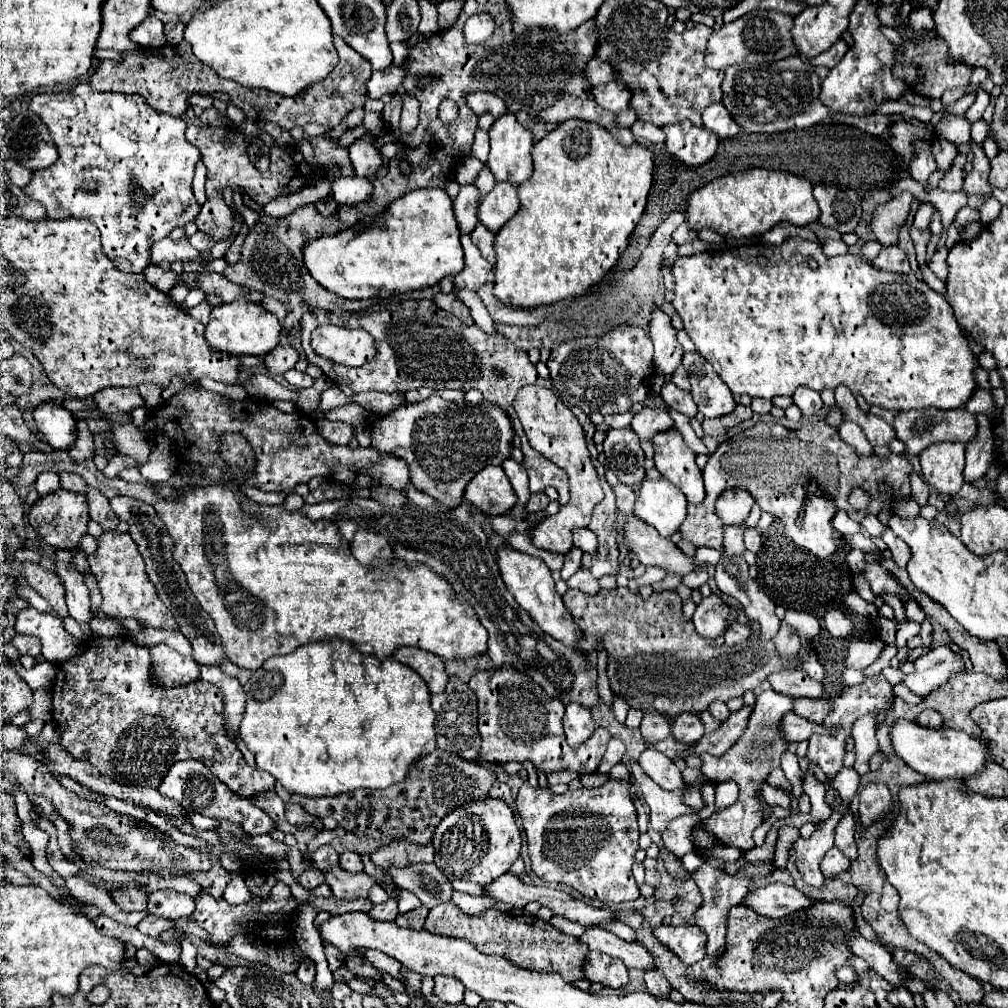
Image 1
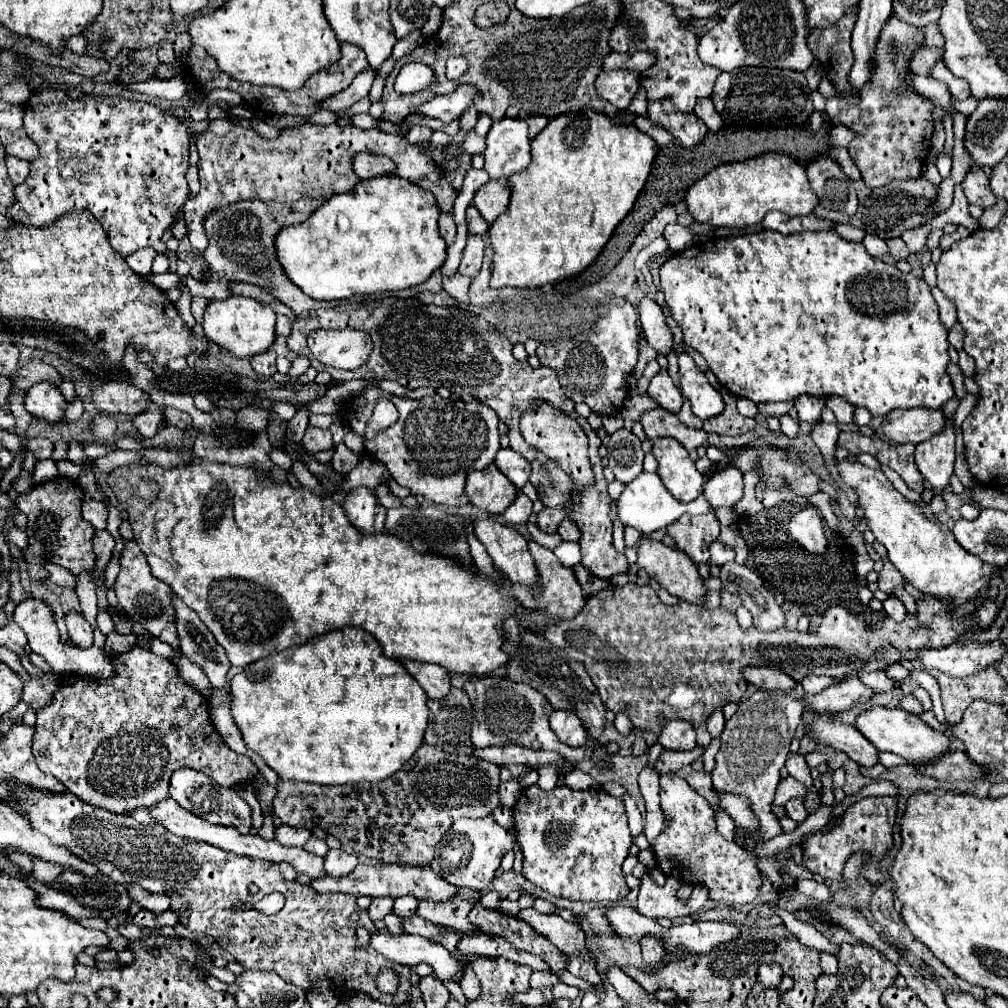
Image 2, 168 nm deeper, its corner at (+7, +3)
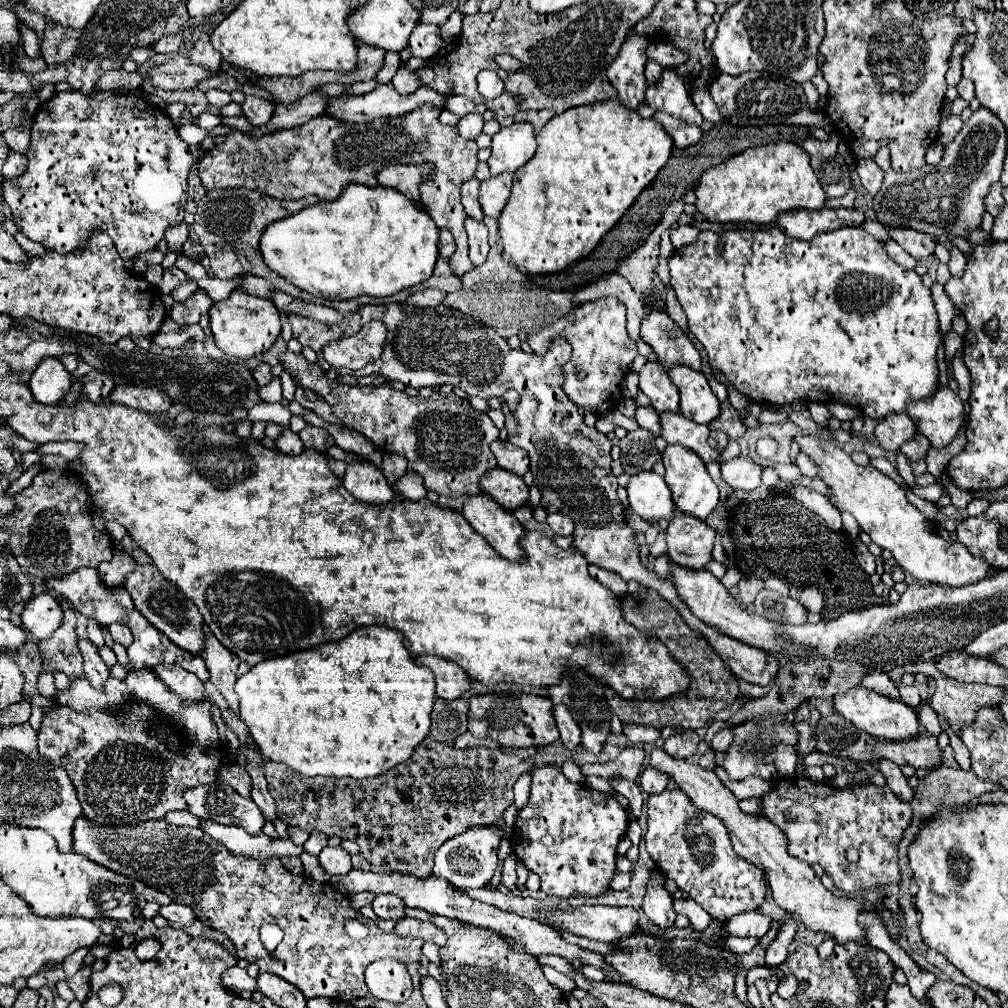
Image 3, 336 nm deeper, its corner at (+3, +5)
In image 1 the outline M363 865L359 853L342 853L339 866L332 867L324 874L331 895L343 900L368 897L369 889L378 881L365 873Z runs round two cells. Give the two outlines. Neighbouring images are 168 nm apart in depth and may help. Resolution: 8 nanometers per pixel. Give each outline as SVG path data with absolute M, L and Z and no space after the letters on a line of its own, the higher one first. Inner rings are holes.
M346 852L342 853L340 856L339 866L345 869L348 873L359 873L364 871L363 861L361 861L361 856L357 852Z
M335 866L324 874L325 883L329 885L331 895L343 900L366 898L369 889L378 881L370 877L365 871L348 873L341 866Z

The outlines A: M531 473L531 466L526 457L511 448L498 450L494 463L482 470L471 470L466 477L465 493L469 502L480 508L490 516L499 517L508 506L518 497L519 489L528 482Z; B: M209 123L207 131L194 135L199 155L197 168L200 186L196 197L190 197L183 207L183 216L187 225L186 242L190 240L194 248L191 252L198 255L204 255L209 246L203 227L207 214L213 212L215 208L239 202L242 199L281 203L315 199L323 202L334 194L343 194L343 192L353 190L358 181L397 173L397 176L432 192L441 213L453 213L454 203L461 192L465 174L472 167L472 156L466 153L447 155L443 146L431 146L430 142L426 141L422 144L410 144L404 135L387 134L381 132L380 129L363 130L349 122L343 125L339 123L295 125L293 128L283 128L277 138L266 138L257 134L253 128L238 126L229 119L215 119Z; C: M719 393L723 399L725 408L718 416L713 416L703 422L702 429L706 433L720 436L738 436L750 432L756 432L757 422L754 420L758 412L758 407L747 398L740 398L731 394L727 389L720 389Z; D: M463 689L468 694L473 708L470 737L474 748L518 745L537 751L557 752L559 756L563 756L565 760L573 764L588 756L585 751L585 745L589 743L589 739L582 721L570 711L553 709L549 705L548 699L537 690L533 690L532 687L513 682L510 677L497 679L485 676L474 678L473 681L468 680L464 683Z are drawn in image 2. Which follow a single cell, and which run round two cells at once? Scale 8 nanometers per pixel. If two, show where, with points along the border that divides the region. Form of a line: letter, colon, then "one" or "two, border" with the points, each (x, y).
A: two, border (493, 464), (506, 476), (519, 488)
B: two, border (395, 172), (395, 164), (387, 156), (364, 151), (352, 160), (352, 169), (359, 180)
C: two, border (737, 397), (736, 409), (742, 415), (753, 418)
D: two, border (553, 709), (548, 717), (548, 723), (553, 733), (568, 746), (584, 747)

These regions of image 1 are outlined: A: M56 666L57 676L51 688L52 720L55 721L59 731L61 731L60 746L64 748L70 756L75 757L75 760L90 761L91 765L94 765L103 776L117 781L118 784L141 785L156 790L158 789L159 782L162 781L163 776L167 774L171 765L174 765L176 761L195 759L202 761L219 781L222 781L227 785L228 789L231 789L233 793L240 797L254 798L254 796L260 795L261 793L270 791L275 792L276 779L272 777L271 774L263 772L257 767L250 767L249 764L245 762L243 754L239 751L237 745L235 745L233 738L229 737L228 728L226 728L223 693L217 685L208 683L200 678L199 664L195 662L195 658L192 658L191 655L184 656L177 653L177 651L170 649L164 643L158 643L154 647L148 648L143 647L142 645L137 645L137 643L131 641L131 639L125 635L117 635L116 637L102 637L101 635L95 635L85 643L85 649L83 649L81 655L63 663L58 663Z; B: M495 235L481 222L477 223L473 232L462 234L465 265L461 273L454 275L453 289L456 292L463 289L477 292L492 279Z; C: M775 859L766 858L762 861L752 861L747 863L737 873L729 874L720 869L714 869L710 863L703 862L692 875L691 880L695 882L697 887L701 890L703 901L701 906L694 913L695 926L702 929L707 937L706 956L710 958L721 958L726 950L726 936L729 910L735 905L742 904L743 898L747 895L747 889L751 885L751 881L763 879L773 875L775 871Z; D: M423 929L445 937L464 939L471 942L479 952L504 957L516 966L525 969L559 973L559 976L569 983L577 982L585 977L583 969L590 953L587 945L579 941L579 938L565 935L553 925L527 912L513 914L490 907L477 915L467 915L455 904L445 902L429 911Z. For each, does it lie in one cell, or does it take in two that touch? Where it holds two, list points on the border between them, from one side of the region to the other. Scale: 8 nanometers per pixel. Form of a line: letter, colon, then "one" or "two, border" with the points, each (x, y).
A: two, border (149, 648), (151, 665), (149, 673), (158, 685), (173, 687), (200, 678)
B: two, border (471, 233), (469, 236), (474, 246), (487, 259), (492, 261)
C: one
D: one

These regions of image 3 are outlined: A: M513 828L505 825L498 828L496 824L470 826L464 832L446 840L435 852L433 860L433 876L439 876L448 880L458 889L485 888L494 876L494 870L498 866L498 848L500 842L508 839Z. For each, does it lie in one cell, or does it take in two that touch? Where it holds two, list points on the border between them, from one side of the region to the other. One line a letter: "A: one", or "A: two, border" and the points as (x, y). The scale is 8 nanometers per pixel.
A: one

